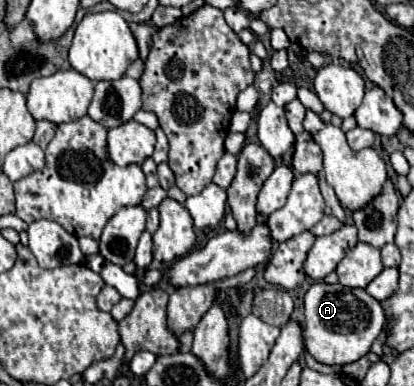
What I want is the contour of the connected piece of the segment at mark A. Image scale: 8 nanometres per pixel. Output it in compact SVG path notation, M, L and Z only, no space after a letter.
M315 283L305 293L305 347L325 365L347 365L371 351L385 323L385 311L365 289L349 289L327 283Z

